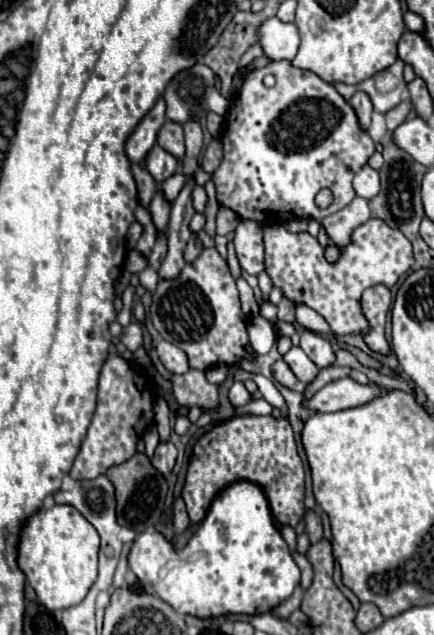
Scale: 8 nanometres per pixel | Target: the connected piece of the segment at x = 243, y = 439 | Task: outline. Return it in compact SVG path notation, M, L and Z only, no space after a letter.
M273 415L231 417L215 425L195 443L183 487L183 499L187 503L191 523L201 523L215 495L235 481L251 481L259 485L279 525L295 527L301 521L305 511L303 505L305 473L303 463L297 455L291 425L285 417L281 419L275 419Z

